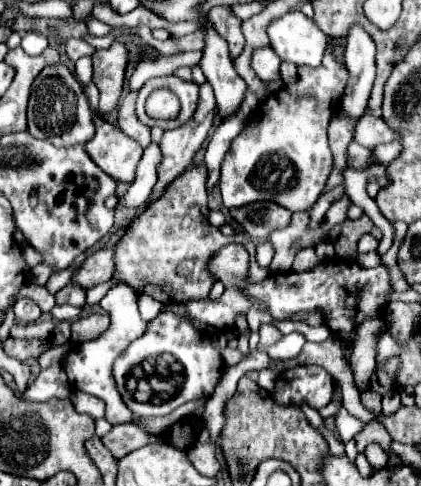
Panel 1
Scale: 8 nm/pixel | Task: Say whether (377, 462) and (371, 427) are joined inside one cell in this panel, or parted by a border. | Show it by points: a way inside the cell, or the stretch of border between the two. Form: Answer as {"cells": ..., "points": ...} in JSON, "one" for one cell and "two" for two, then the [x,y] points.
{"cells":"two","points":[[364,453],[366,447],[373,443],[379,443],[383,447],[383,449],[388,453]]}

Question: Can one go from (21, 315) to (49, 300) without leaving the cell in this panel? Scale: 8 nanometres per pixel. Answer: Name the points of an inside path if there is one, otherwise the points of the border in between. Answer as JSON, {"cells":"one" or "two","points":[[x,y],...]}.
{"cells":"two","points":[[13,304],[23,297],[31,298],[38,304],[45,315]]}

